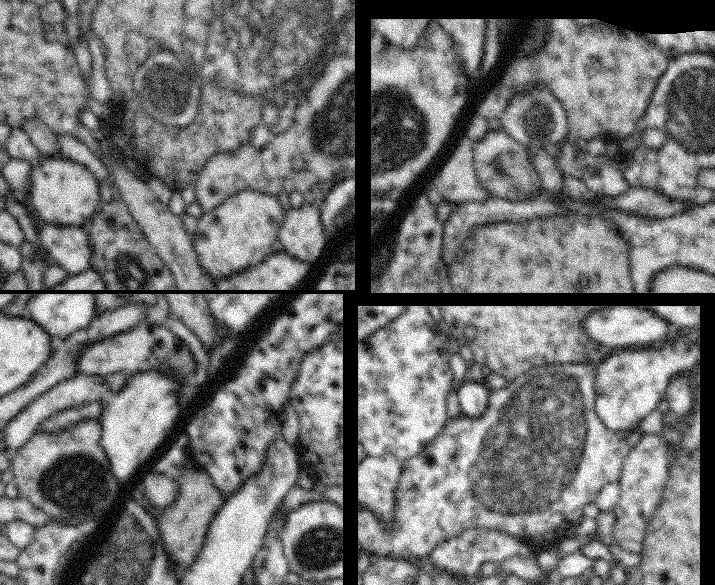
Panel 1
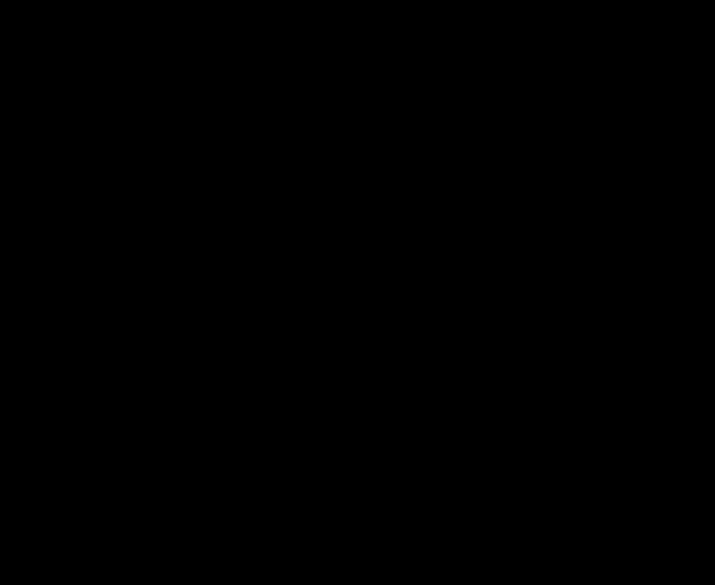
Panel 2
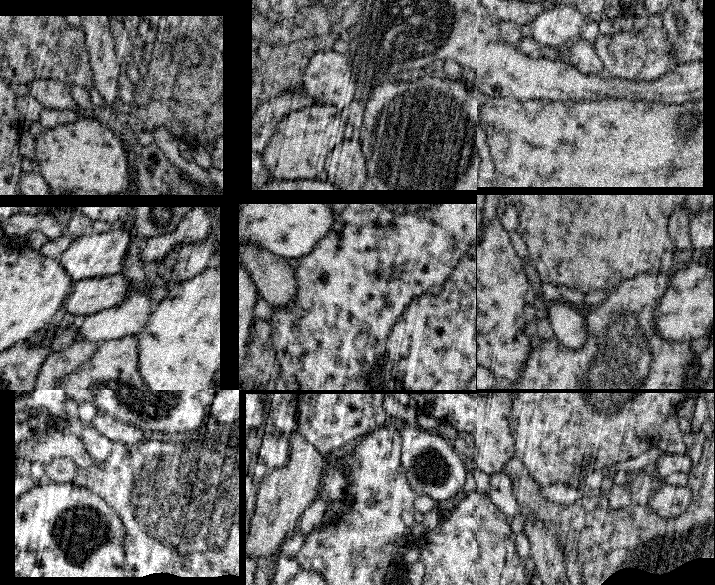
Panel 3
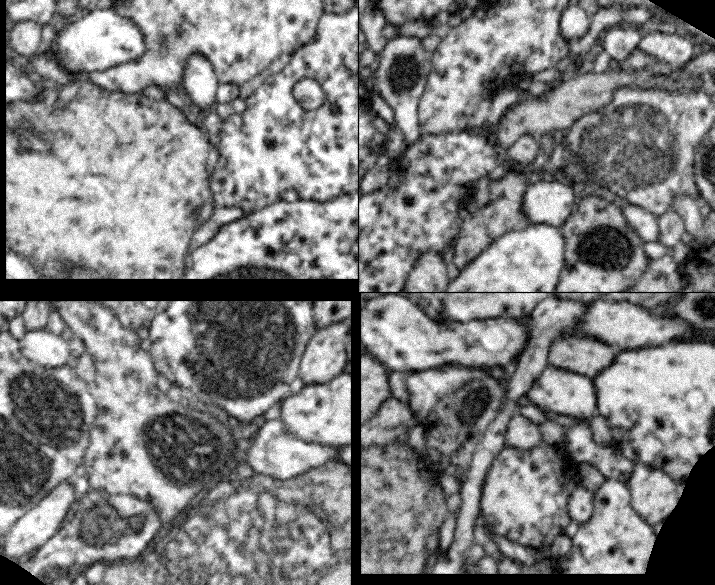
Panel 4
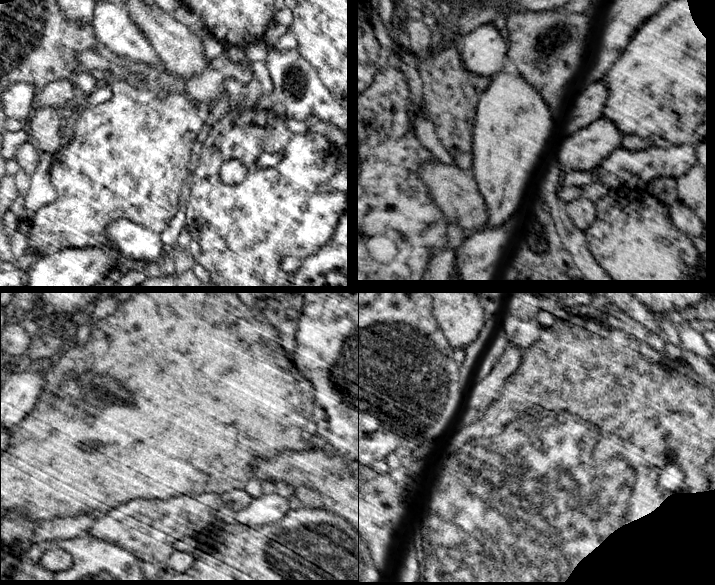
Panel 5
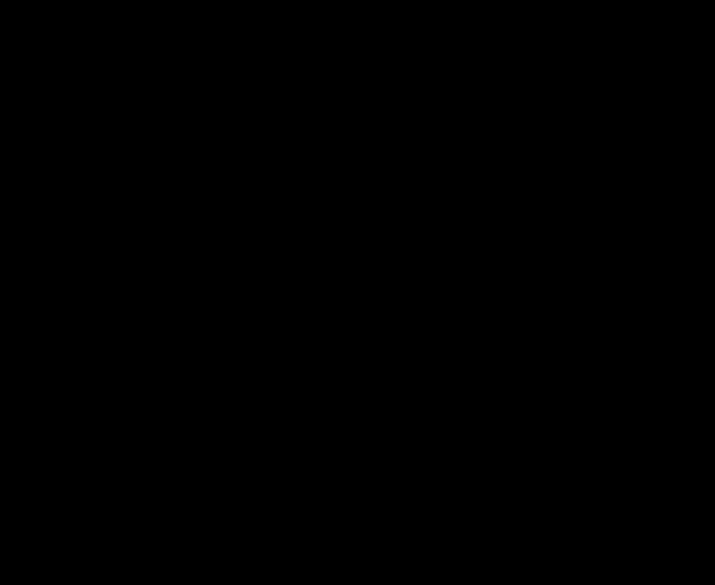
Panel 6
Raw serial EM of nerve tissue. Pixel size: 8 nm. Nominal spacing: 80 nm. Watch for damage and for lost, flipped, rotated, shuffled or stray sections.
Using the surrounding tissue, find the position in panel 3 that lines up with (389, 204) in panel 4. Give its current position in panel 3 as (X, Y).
(358, 346)

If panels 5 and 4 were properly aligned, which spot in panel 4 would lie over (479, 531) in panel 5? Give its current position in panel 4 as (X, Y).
(206, 564)

